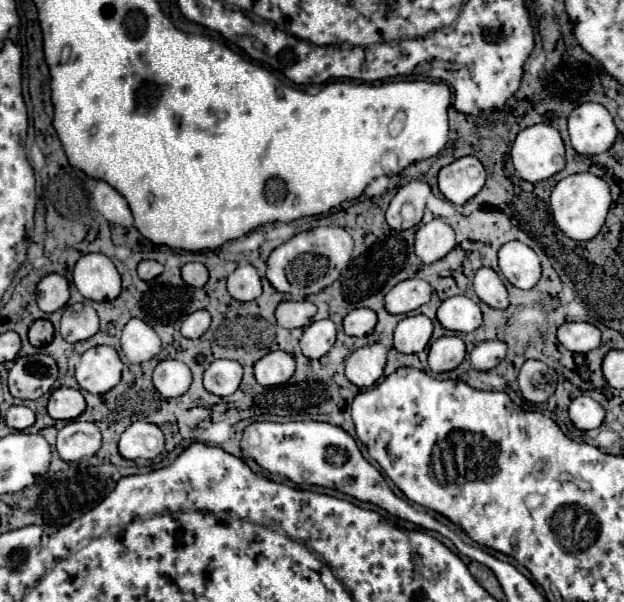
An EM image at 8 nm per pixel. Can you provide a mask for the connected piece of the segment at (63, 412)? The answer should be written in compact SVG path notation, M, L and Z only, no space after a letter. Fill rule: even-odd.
M61 387L61 389L51 393L47 411L49 411L49 415L53 419L73 421L73 419L77 419L85 411L85 399L83 399L81 391Z

